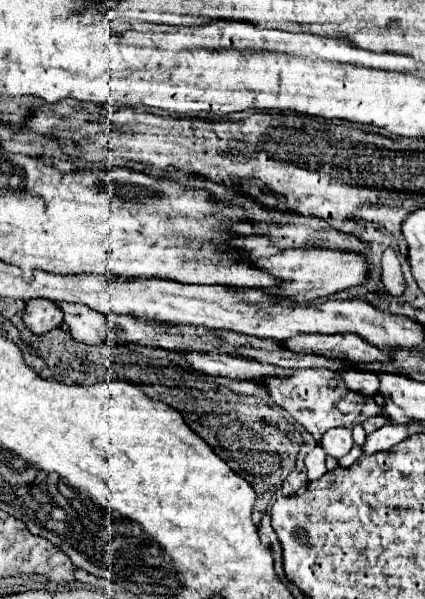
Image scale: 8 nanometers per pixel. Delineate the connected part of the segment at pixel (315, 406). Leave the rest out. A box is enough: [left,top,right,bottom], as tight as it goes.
[264,368,364,442]

